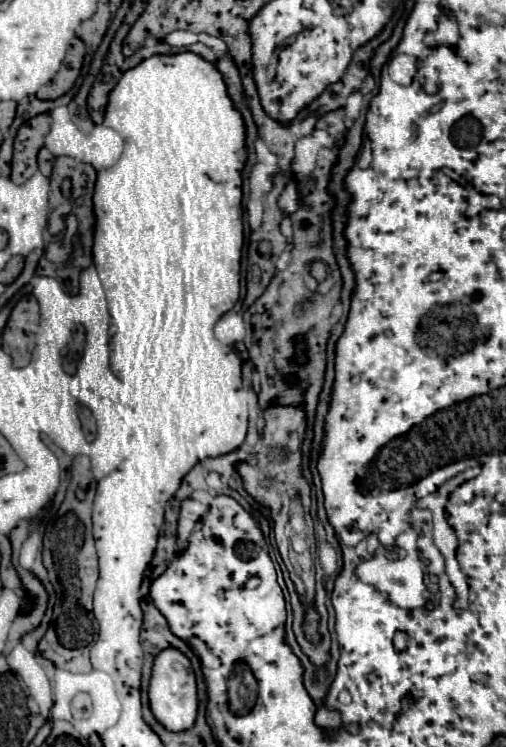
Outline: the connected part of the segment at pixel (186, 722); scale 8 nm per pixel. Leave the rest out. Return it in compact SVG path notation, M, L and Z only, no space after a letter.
M168 647L166 651L160 651L160 655L154 659L148 697L150 697L150 709L152 709L154 717L166 729L184 731L184 729L190 729L194 725L196 713L198 713L196 675L194 675L194 669L190 665L190 659L182 651Z

